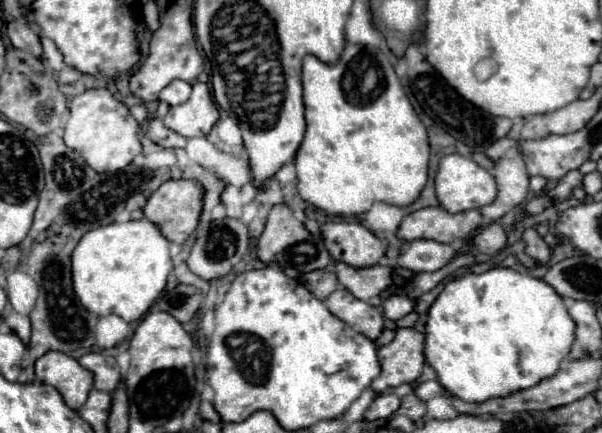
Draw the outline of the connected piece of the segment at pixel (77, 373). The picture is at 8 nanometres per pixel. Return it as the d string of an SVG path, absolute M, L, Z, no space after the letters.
M46 352L38 358L36 380L54 386L72 410L80 410L92 390L92 374L64 352Z

